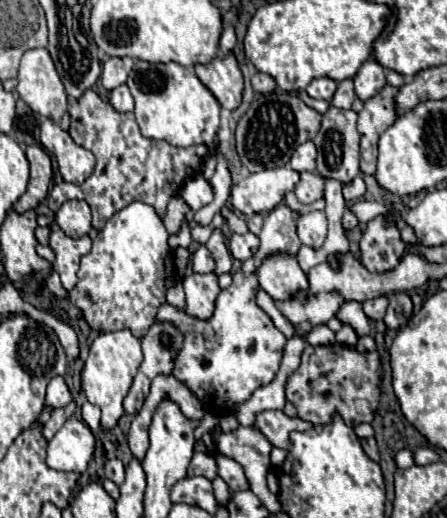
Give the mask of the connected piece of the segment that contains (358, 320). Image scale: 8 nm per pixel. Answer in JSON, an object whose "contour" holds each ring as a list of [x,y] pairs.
{"contour":[[[344,302],[344,306],[340,306],[340,310],[336,312],[336,318],[342,324],[352,326],[358,338],[370,334],[370,322],[368,316],[362,312],[362,302]]]}

